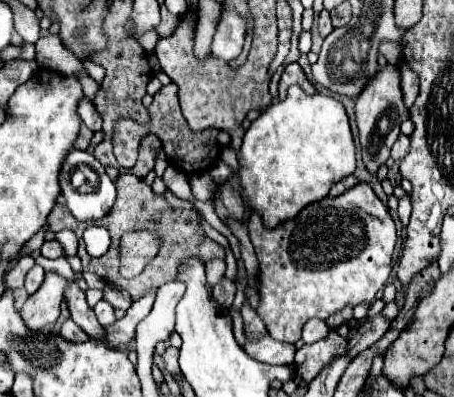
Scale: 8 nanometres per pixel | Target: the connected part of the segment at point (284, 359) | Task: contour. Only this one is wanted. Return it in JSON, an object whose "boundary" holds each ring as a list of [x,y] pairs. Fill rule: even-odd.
{"boundary":[[[268,333],[262,335],[260,339],[250,339],[244,335],[244,351],[252,359],[268,363],[268,365],[292,365],[296,345],[276,341]]]}

